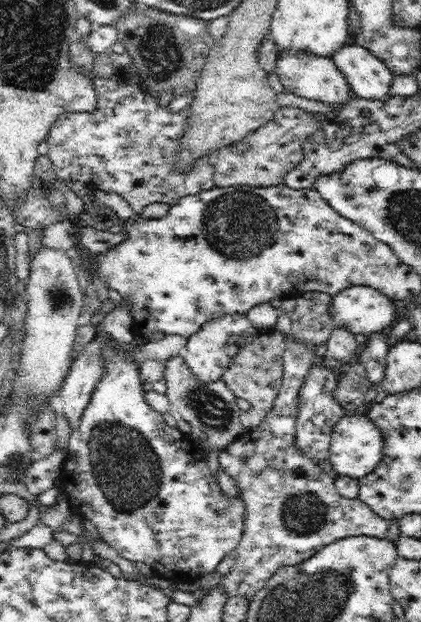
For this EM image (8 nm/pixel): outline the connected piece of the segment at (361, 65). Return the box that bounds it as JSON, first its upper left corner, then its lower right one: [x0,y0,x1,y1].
[329,44,391,99]

